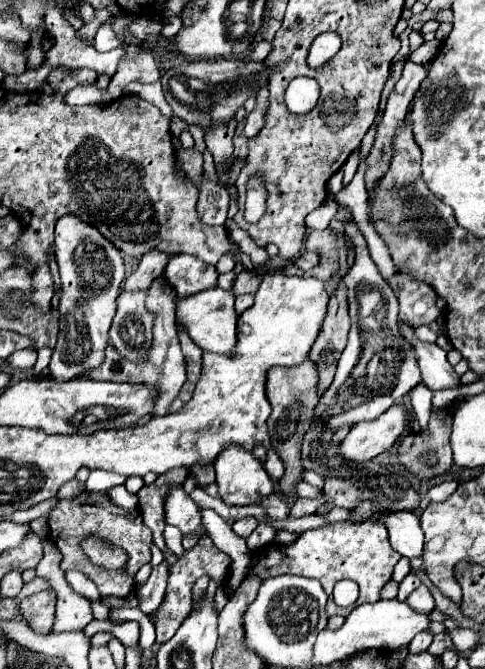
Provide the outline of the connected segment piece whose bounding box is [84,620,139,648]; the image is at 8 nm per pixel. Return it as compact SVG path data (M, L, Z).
M94 620L84 632L88 634L88 636L92 636L92 634L96 634L96 632L102 632L102 630L106 630L106 632L110 632L114 638L118 638L118 640L122 640L122 644L124 646L136 646L139 641L139 625L136 622L122 622L122 624L112 624L110 620L104 620L104 622L98 622L98 620Z

